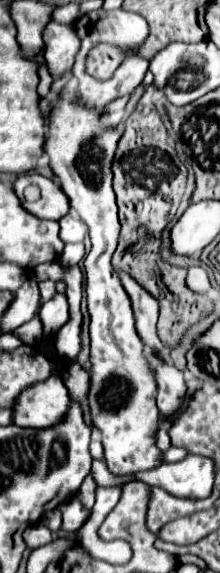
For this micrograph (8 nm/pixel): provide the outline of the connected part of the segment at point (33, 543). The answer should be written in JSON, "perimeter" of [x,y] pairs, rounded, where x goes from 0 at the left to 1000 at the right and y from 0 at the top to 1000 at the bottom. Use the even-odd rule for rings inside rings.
{"perimeter":[[[159,913],[150,920],[132,920],[114,930],[114,948],[141,955],[141,958],[168,958],[177,951],[214,951],[232,941],[241,941],[241,930],[195,916],[195,913]]]}

